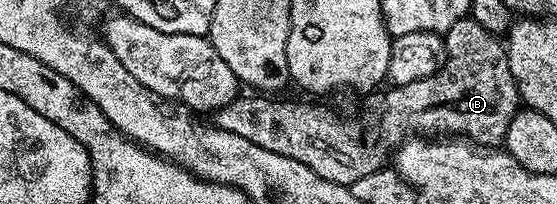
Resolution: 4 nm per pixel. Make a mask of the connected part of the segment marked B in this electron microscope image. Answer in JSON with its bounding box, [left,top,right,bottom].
[212,18,519,186]

